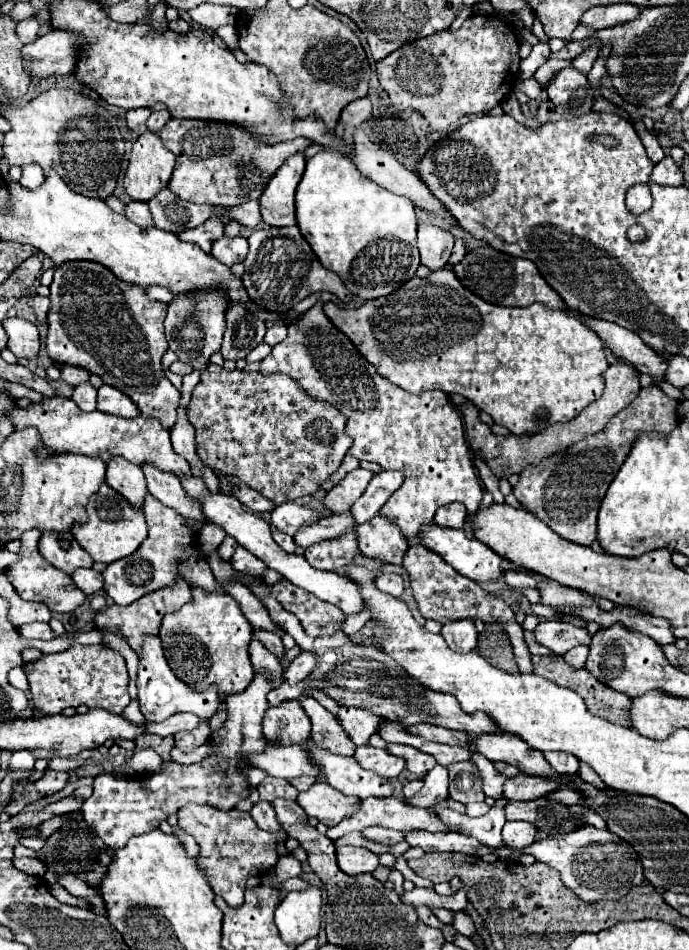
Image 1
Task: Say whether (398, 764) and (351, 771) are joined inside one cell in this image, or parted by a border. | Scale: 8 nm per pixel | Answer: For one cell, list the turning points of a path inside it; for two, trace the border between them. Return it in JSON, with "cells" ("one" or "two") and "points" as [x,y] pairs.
{"cells":"two","points":[[354,757],[359,766],[362,766],[365,770],[370,770],[372,773],[377,773],[379,776],[392,781]]}

